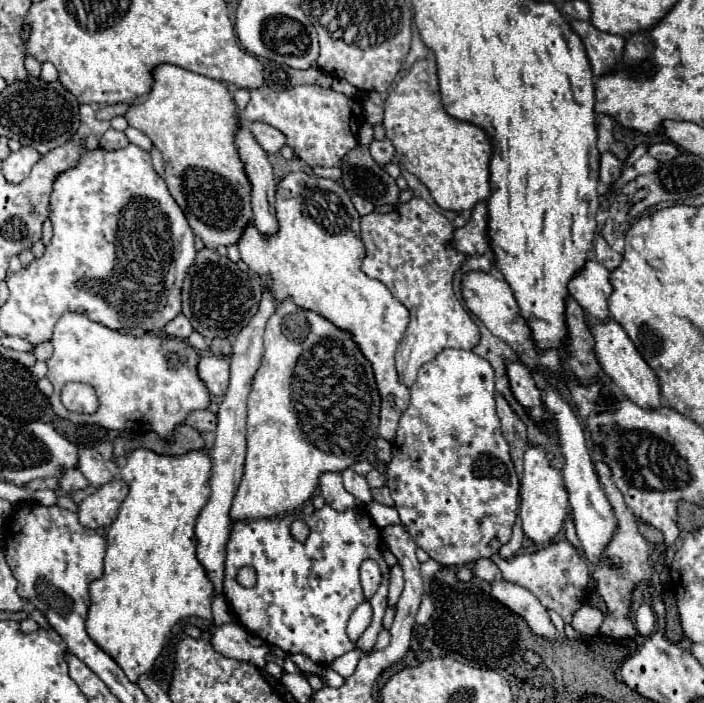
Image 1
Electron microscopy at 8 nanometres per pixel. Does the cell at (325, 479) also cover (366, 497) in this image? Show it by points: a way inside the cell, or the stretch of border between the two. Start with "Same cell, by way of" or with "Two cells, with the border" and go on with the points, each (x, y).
Two cells, with the border (341, 473), (341, 475), (343, 476), (344, 488), (346, 488), (346, 490), (350, 492), (350, 494), (353, 494), (361, 502), (361, 505)

